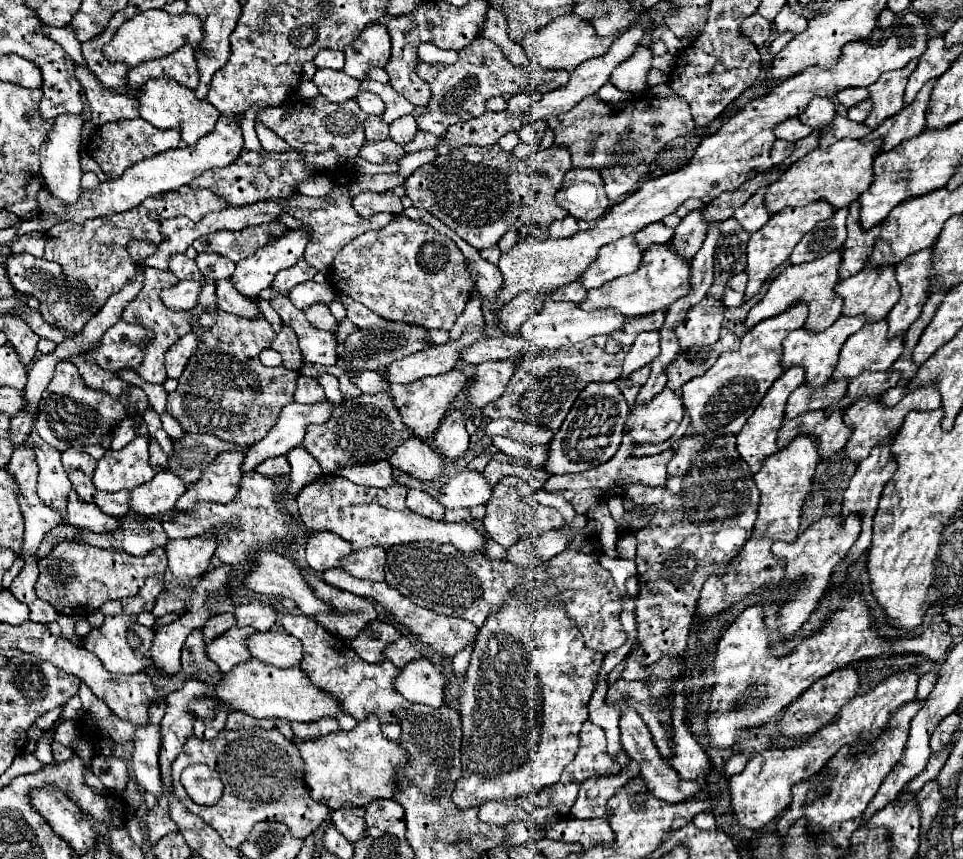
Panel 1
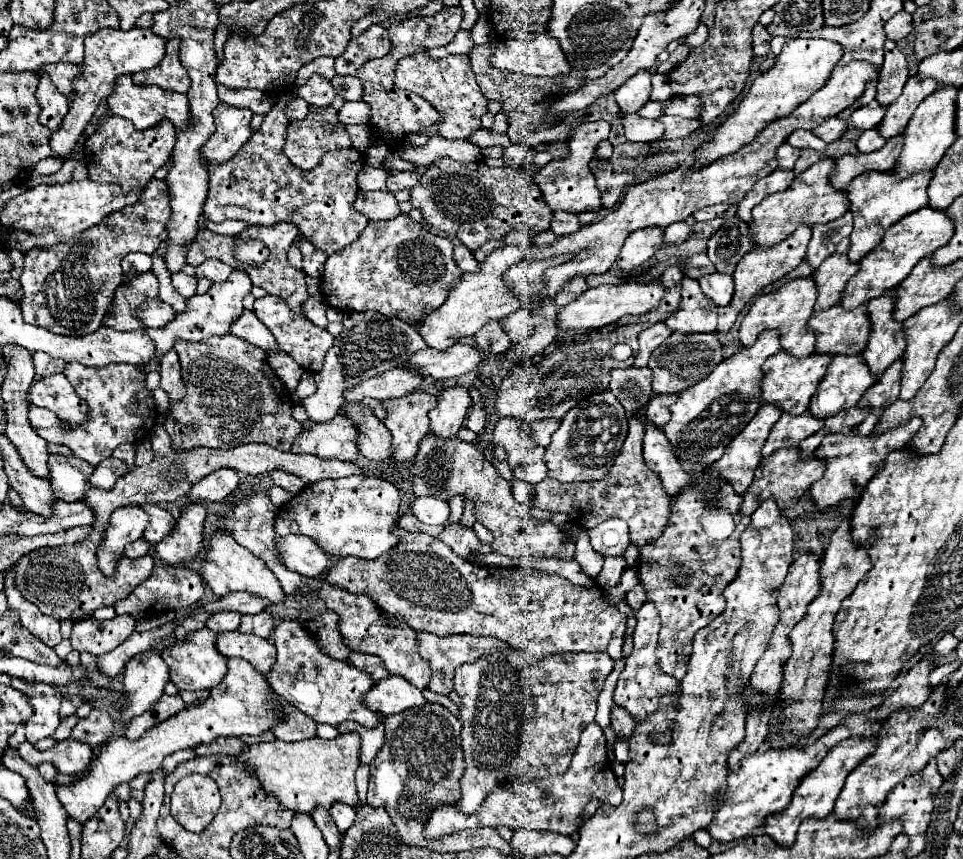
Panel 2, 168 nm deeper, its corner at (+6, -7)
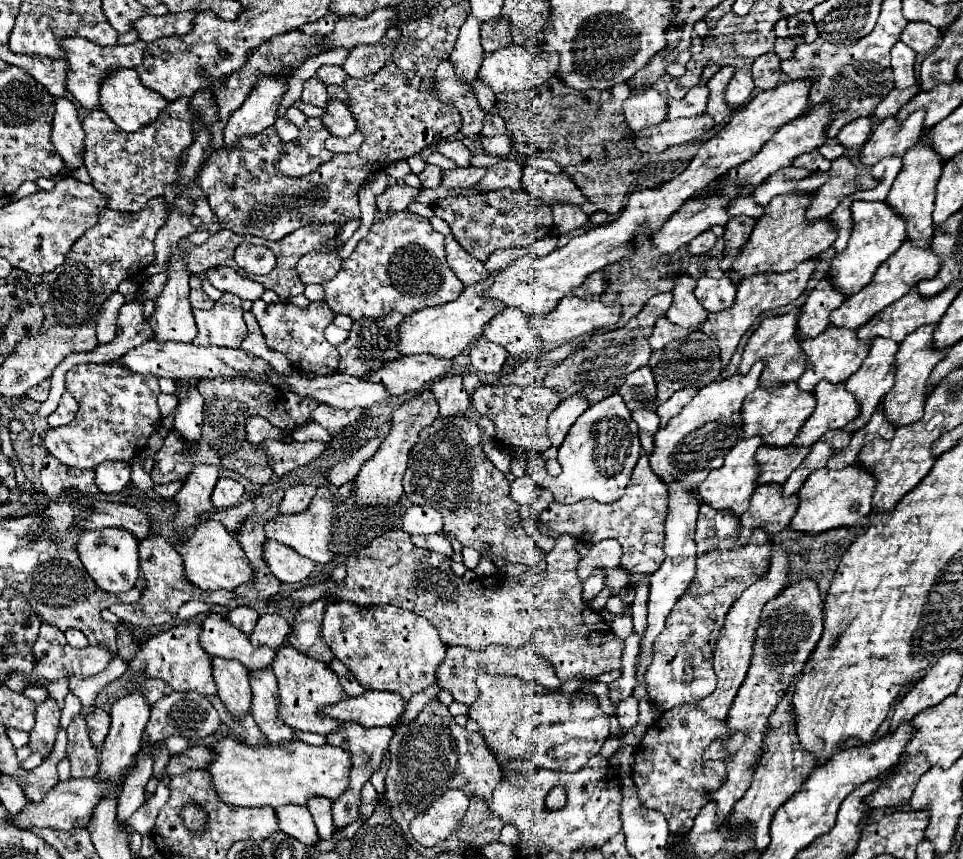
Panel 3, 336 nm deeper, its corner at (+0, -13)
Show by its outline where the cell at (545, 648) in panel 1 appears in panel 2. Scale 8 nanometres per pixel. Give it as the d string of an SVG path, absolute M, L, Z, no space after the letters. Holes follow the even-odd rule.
M502 650L502 654L490 654L490 658L480 658L478 662L472 662L472 664L462 664L458 666L456 670L456 676L454 676L454 688L456 692L460 694L462 698L462 706L460 706L460 720L462 720L462 748L464 748L464 760L466 760L466 774L462 776L462 800L456 804L464 814L474 814L478 812L478 808L482 806L486 794L498 786L498 784L506 784L514 778L520 778L520 776L528 776L528 778L548 778L552 774L562 774L570 762L572 762L572 756L578 748L578 740L580 740L580 734L582 730L594 720L596 716L596 702L598 702L598 696L602 692L602 686L604 686L604 680L606 676L612 672L614 668L614 660L612 658L606 658L606 654L556 654L556 656L550 656L546 658L544 662L536 662L534 658L530 658L528 654L520 652L520 650Z

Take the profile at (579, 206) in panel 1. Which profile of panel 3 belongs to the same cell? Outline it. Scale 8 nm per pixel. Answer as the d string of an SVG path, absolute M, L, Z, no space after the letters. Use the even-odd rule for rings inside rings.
M524 166L522 172L522 182L526 186L526 190L546 202L546 204L576 204L580 206L588 216L592 216L598 208L580 192L580 188L574 184L572 178L566 178L564 172L560 174L548 174L544 170L538 170L534 166Z

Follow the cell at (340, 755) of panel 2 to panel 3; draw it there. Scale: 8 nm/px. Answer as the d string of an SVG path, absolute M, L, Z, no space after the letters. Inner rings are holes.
M222 738L212 748L218 754L216 760L208 766L208 770L212 772L212 782L220 792L220 798L232 806L306 806L306 802L314 796L336 800L346 792L350 782L350 752L330 744L310 746L304 742L290 742L286 746L268 744L252 748L234 738Z

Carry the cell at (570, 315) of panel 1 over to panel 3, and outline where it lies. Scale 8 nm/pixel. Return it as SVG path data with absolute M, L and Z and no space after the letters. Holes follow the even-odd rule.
M506 308L498 316L494 316L482 334L486 340L504 346L510 354L526 354L538 352L542 346L540 336L532 332L528 324L528 316L516 308Z

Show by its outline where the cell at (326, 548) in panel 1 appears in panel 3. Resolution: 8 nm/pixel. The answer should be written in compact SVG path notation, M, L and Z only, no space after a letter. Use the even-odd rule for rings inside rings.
M266 540L264 560L280 582L290 582L290 584L306 580L316 568L316 562L300 556L292 548L274 540Z

